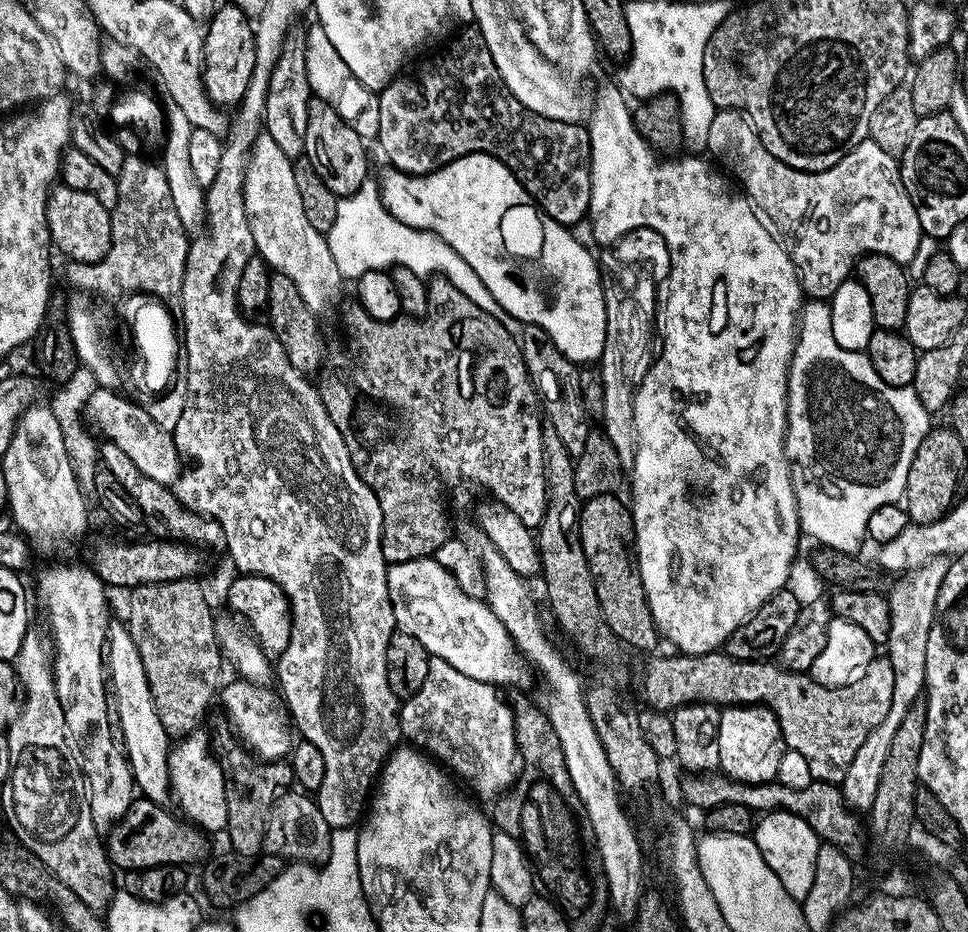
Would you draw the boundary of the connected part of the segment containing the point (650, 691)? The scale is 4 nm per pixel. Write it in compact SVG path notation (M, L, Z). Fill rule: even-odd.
M723 650L701 656L671 655L660 656L644 668L640 696L650 707L665 714L684 704L759 704L770 708L778 718L785 745L806 758L813 781L821 784L839 785L843 781L854 754L858 754L870 730L886 718L890 698L894 698L894 666L884 654L873 656L858 682L837 688L822 686L811 675L782 668L779 663L739 660Z

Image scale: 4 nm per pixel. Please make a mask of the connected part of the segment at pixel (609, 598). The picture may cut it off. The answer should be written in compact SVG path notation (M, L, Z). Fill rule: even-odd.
M619 495L599 496L583 501L578 512L578 527L582 550L594 578L594 590L598 594L598 606L602 606L602 618L610 626L621 645L641 648L648 652L658 641L656 623L650 614L648 599L642 586L640 572L636 569L629 541L633 539L632 510L620 501Z

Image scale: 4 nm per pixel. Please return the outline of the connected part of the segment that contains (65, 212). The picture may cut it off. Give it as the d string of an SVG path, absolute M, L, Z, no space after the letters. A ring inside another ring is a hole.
M63 186L53 187L48 194L46 206L46 222L48 223L48 239L73 264L93 264L98 262L110 250L110 230L112 229L112 213L102 206L94 194L86 194L86 190L74 190Z

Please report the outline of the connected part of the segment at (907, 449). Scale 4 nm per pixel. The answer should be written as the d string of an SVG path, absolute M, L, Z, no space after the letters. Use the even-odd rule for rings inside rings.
M809 299L798 313L799 328L796 345L792 351L792 361L788 367L788 425L784 435L784 453L788 459L788 473L792 475L792 489L796 495L796 509L800 519L800 530L805 537L813 536L816 544L834 550L859 553L859 548L866 544L870 514L887 504L894 504L904 499L906 478L910 474L910 462L914 462L914 454L922 442L922 438L930 431L930 414L923 408L918 394L912 386L895 388L878 378L870 358L864 352L846 350L834 342L832 329L832 305L823 300Z

